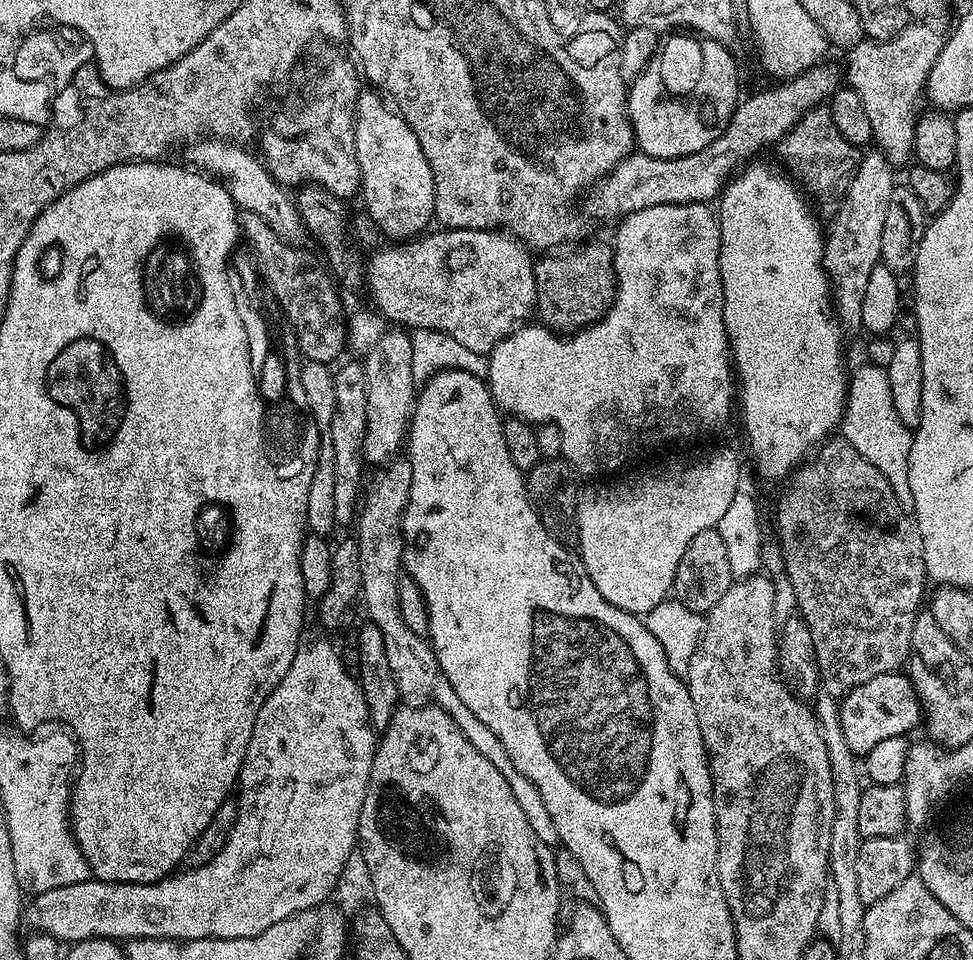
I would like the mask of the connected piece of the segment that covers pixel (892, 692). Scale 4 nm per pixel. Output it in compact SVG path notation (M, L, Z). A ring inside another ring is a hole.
M903 671L878 674L878 678L870 678L870 682L854 686L854 690L845 694L838 705L843 737L857 758L867 756L874 746L878 746L878 742L886 738L908 736L922 724L920 699L911 678Z

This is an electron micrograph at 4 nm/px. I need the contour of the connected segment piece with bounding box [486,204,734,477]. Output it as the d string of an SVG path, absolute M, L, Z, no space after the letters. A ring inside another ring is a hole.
M663 204L643 208L623 217L615 225L616 240L614 239L612 257L616 271L616 297L608 307L608 313L590 327L581 328L579 332L571 334L557 334L539 322L529 322L502 338L487 353L486 383L492 392L492 399L505 413L527 420L533 426L556 424L558 430L562 430L563 459L581 477L596 476L599 472L616 472L647 448L660 448L663 444L676 444L679 440L696 440L699 436L708 436L711 432L726 427L731 416L733 419L734 365L724 325L724 291L720 277L720 221L717 213L710 209L708 204Z

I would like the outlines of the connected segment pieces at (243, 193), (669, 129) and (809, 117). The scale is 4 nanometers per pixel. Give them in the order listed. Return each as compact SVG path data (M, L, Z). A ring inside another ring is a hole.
M215 138L205 139L197 143L195 148L188 150L189 158L200 167L197 169L211 174L217 181L223 183L231 194L232 201L236 203L237 209L258 214L258 218L264 219L277 234L289 242L296 242L300 235L305 235L306 229L296 212L296 205L290 199L289 193L288 196L284 193L287 192L285 185L279 184L274 179L259 155L251 156L244 149L247 147L239 143Z
M672 34L661 43L658 49L658 59L653 58L646 66L646 70L642 74L638 74L638 78L631 81L628 88L628 117L632 123L634 144L639 151L645 152L647 156L653 156L654 158L682 158L686 154L694 154L698 150L710 146L710 142L714 142L714 138L718 138L724 133L742 96L742 91L740 92L740 72L736 69L735 58L728 51L729 49L725 45L719 44L716 40L697 38L692 34Z
M827 106L812 108L794 125L783 140L778 145L780 156L784 159L783 167L798 181L799 187L805 193L817 196L820 200L839 201L848 190L848 183L852 181L852 176L856 173L856 167L860 164L862 155L861 149L857 145L846 142L842 138L842 133L838 126L834 126L834 118L830 118L830 110Z

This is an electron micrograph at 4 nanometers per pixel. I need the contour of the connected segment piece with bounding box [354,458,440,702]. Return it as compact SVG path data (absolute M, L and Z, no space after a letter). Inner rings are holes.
M393 458L377 472L380 473L373 478L372 485L370 480L363 493L362 507L354 524L358 558L362 558L360 596L368 611L367 619L378 626L378 630L382 630L382 638L386 642L386 659L390 661L390 670L394 674L401 701L428 702L433 699L432 691L436 677L440 675L440 667L428 637L414 634L414 630L406 626L398 606L398 582L404 562L402 518L410 498L412 467L407 458Z

